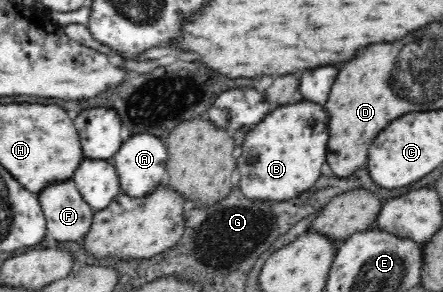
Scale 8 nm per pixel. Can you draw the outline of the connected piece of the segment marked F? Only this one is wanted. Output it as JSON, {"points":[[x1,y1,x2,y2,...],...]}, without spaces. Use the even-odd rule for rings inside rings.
{"points":[[72,179,55,181,39,191,46,230,57,241,79,241,91,227,95,211,83,199]]}

